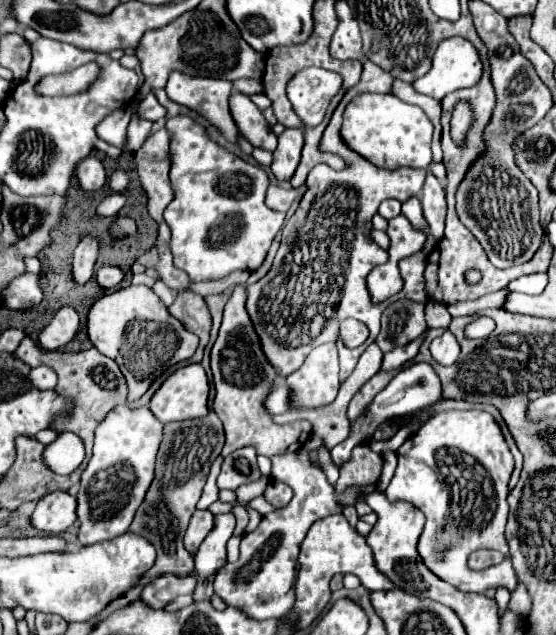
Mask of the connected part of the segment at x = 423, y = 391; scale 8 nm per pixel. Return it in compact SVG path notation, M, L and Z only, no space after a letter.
M420 362L420 364L410 364L408 368L402 368L402 370L394 376L394 380L374 398L374 402L370 404L368 412L366 412L364 416L356 418L356 422L352 424L352 432L350 432L348 440L344 440L342 444L338 444L336 448L330 450L332 462L334 462L338 468L340 468L342 464L346 464L346 462L350 460L352 448L354 448L356 444L368 440L382 422L386 422L386 420L390 420L390 418L394 418L394 416L398 418L398 416L404 416L404 414L410 414L410 412L418 412L418 410L422 410L422 408L426 408L426 406L430 406L430 404L434 404L434 402L438 402L438 400L442 400L442 396L440 396L440 380L438 380L436 372L434 372L428 364Z

